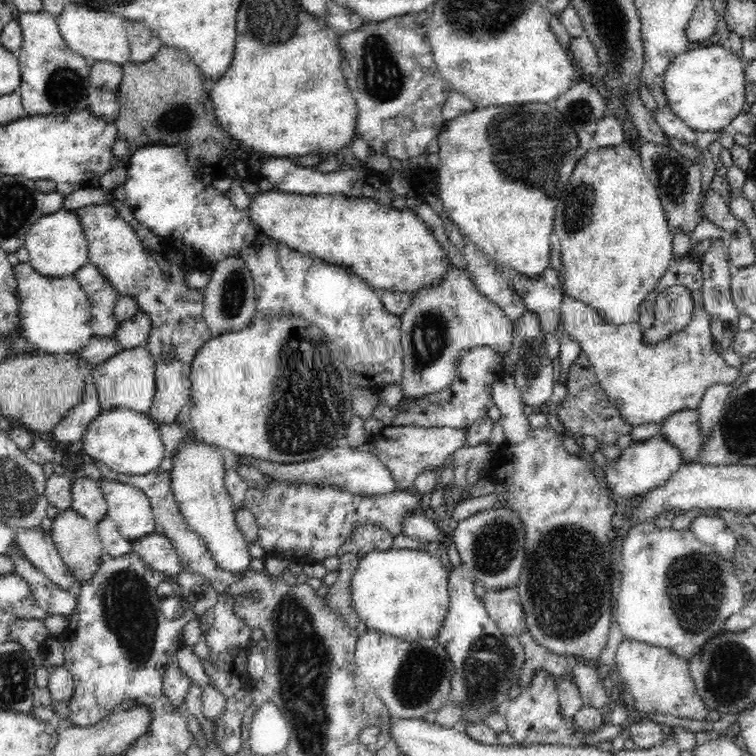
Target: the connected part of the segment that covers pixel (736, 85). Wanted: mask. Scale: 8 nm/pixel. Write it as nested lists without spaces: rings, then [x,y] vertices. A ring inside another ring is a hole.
[[[728,45],[681,51],[669,62],[662,79],[672,112],[692,130],[700,132],[725,130],[738,114],[747,109],[745,84],[745,63]]]

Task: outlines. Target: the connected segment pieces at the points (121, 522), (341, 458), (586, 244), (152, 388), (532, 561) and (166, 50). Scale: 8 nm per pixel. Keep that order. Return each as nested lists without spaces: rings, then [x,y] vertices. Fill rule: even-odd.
[[[105,478],[97,480],[107,502],[107,515],[116,523],[122,537],[134,542],[155,532],[155,516],[141,490]]]
[[[336,446],[332,450],[327,450],[322,457],[300,463],[283,464],[272,463],[271,461],[254,463],[251,458],[241,458],[239,464],[255,466],[265,475],[277,476],[284,480],[306,480],[308,483],[320,483],[325,480],[344,492],[352,493],[353,495],[376,496],[376,494],[396,492],[396,481],[392,478],[392,473],[390,473],[388,467],[384,466],[375,455],[362,448]]]
[[[625,142],[618,146],[591,150],[587,155],[581,157],[579,162],[580,166],[576,166],[568,186],[563,188],[563,193],[555,211],[556,220],[554,220],[553,227],[562,245],[563,293],[595,308],[604,323],[611,323],[612,325],[630,323],[638,318],[640,305],[646,300],[650,292],[654,290],[656,283],[666,274],[668,268],[670,268],[673,256],[671,252],[673,250],[673,234],[669,228],[668,220],[663,210],[663,203],[657,194],[657,189],[647,177],[640,155],[634,150],[634,146]]]
[[[145,346],[122,349],[118,354],[101,362],[95,368],[91,380],[100,398],[101,412],[112,409],[128,409],[147,414],[156,392],[155,362]]]
[[[505,373],[502,378],[496,380],[492,385],[492,401],[500,409],[501,418],[499,422],[502,424],[504,434],[506,434],[508,440],[503,442],[502,448],[499,448],[500,452],[494,454],[492,468],[486,472],[486,476],[490,476],[490,480],[493,480],[496,485],[493,494],[501,496],[501,499],[494,502],[491,508],[512,510],[521,520],[522,528],[525,529],[525,561],[516,589],[519,591],[520,602],[526,613],[525,619],[532,639],[555,654],[565,655],[566,657],[580,656],[580,658],[586,660],[586,663],[592,664],[592,660],[598,658],[602,654],[602,650],[606,648],[608,630],[610,630],[610,623],[614,620],[614,600],[612,600],[612,608],[610,608],[610,572],[613,572],[610,570],[610,564],[612,564],[610,562],[610,544],[598,544],[598,542],[608,542],[608,532],[612,528],[610,520],[616,514],[616,500],[610,499],[608,489],[606,489],[599,470],[593,462],[587,456],[579,457],[568,453],[564,449],[563,437],[556,430],[553,430],[549,424],[546,425],[546,428],[538,430],[538,432],[530,432],[530,417],[523,411],[524,404],[521,401],[521,394],[522,391],[518,390],[514,377],[510,373]]]
[[[162,45],[152,60],[140,64],[132,61],[126,62],[122,68],[123,77],[116,92],[119,114],[114,123],[118,131],[118,139],[127,142],[128,152],[119,160],[119,165],[127,167],[132,154],[146,146],[176,146],[186,152],[189,165],[195,171],[211,175],[214,177],[213,180],[225,178],[227,175],[224,168],[227,169],[228,166],[232,166],[236,162],[236,150],[240,148],[241,142],[236,142],[236,139],[219,123],[209,94],[202,87],[204,86],[203,77],[190,57],[180,49]],[[176,126],[182,126],[182,132],[174,132]]]

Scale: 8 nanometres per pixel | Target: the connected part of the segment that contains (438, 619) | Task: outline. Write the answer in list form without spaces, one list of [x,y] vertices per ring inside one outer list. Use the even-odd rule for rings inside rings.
[[[390,548],[376,550],[360,558],[356,572],[350,580],[352,587],[352,605],[358,613],[358,618],[368,630],[388,634],[401,641],[415,641],[418,638],[437,638],[440,628],[448,614],[450,593],[448,593],[448,570],[442,564],[439,555],[434,550],[422,552],[409,548]]]

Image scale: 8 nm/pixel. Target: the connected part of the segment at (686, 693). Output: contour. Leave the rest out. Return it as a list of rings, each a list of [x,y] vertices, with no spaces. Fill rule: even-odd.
[[[623,639],[616,650],[616,668],[630,689],[636,703],[633,709],[644,713],[671,714],[691,720],[706,720],[708,707],[696,693],[696,683],[689,674],[688,659],[673,654],[670,649],[645,642]]]

